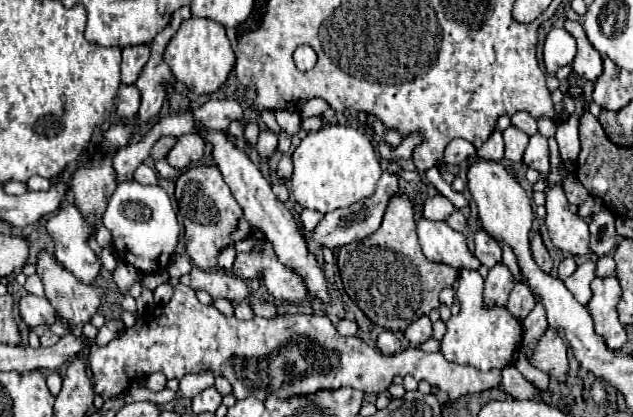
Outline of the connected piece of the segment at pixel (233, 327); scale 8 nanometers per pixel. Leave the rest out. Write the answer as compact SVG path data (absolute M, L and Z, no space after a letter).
M181 283L173 285L173 297L167 305L157 305L151 311L143 313L141 319L135 321L135 325L127 331L123 331L117 339L109 341L105 347L97 347L95 343L89 347L89 367L93 373L93 389L103 399L109 399L121 391L127 389L131 383L131 377L127 369L133 369L133 375L139 375L137 369L149 369L165 373L167 379L181 379L187 373L199 373L199 371L213 371L215 375L225 375L229 383L233 385L235 399L245 399L247 395L255 395L255 399L263 401L267 395L275 395L279 399L287 397L303 397L313 395L317 391L331 391L339 387L353 387L367 395L379 395L383 393L395 375L415 375L417 381L425 379L431 387L437 387L445 391L451 399L457 399L467 393L479 393L485 389L491 389L499 383L499 369L483 373L469 365L459 365L447 361L441 353L427 353L419 347L409 347L405 351L399 351L391 357L383 355L379 349L367 345L359 337L343 337L337 333L329 317L315 315L315 313L297 313L297 315L279 315L275 319L263 319L253 317L251 321L239 321L237 317L225 317L221 315L213 305L199 303L195 289L185 287Z

